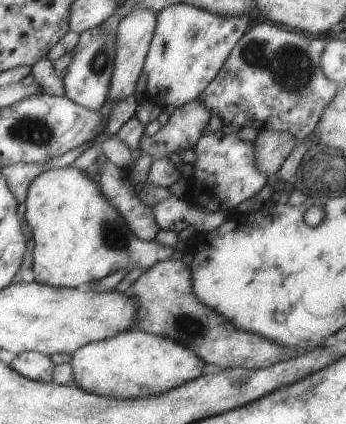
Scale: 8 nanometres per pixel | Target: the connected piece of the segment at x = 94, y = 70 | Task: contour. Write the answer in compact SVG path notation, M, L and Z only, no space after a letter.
M111 22L107 29L98 25L80 34L79 41L72 51L72 63L68 65L64 77L65 96L76 105L90 111L100 111L106 103L115 68L116 41L118 41L116 32L117 29Z

